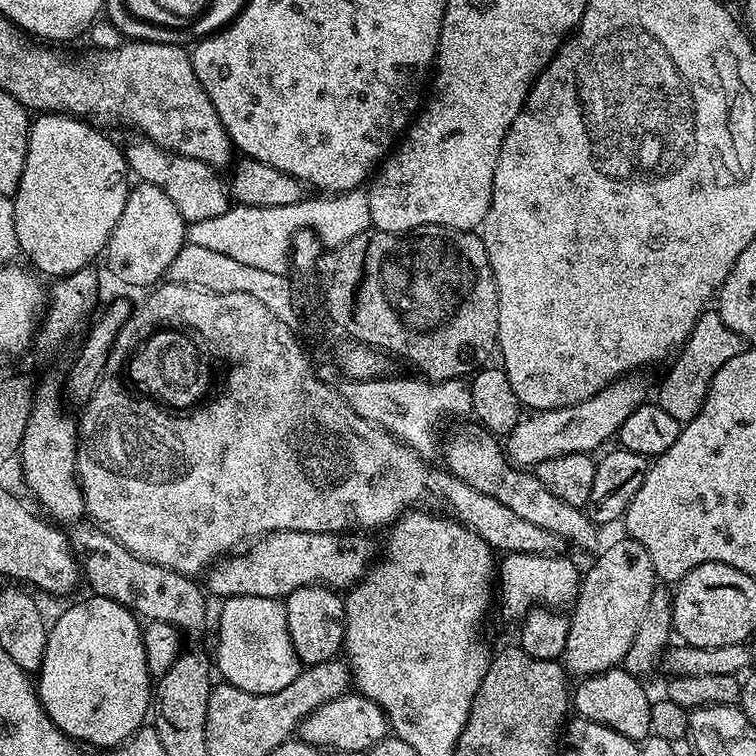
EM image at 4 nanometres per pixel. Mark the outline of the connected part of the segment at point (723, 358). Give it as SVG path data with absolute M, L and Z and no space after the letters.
M704 311L692 327L692 333L689 334L684 347L675 353L671 361L672 369L665 374L664 381L660 384L660 393L657 396L655 393L655 403L659 404L662 410L666 410L666 414L678 418L680 425L687 424L702 410L714 374L718 374L722 365L730 362L730 358L734 358L739 352L743 352L745 347L746 341L734 334L734 330L726 326L726 322L722 322L719 311Z

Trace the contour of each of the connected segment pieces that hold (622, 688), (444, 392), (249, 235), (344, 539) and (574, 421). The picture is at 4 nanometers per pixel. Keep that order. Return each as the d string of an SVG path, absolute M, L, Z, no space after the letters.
M623 666L608 668L605 672L599 672L598 675L577 683L580 685L577 688L575 685L570 704L577 717L610 726L610 730L618 730L618 734L639 742L652 735L650 706L653 701L653 697L648 696L647 690L640 683L641 681Z
M384 377L374 380L349 380L338 391L359 417L386 429L396 439L421 454L433 446L438 426L450 417L468 416L472 411L470 386L463 379L429 381L422 378Z
M365 189L335 193L329 196L305 197L302 202L289 206L278 207L248 207L245 204L230 206L215 218L206 218L201 222L188 224L185 227L185 241L192 245L204 246L214 252L224 254L245 265L253 266L274 274L286 274L291 269L292 244L291 241L301 231L313 231L319 237L320 243L327 249L340 248L350 239L369 231L372 228L370 218L369 196Z
M270 532L261 536L249 552L241 556L229 554L216 561L207 569L208 584L206 588L213 597L227 598L229 596L257 596L258 598L286 598L294 590L311 584L323 584L337 590L351 589L353 584L359 584L369 571L368 544L360 536L352 534L333 534L331 532Z
M629 374L605 386L601 392L577 404L567 404L565 408L551 408L536 412L529 418L521 419L516 429L506 437L508 459L519 469L532 470L537 464L562 454L595 453L595 448L603 449L608 439L620 431L622 422L638 410L638 406L649 399L648 384L643 375Z

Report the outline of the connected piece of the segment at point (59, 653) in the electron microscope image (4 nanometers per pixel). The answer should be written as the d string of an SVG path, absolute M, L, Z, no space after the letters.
M95 594L89 597L89 600L70 605L56 621L51 621L47 629L45 657L38 671L40 681L35 681L34 687L44 713L70 739L96 750L119 748L125 740L140 731L150 712L150 677L144 634L141 621L117 600Z

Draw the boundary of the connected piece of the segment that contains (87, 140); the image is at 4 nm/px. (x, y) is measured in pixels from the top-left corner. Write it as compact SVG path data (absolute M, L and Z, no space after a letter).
M58 112L37 115L28 129L26 166L12 200L14 234L18 234L18 246L22 256L29 260L27 263L45 277L69 276L71 272L89 267L92 259L107 249L114 226L118 226L118 218L122 218L122 206L126 206L130 187L128 161L124 159L121 145L99 131L103 132L83 118Z

